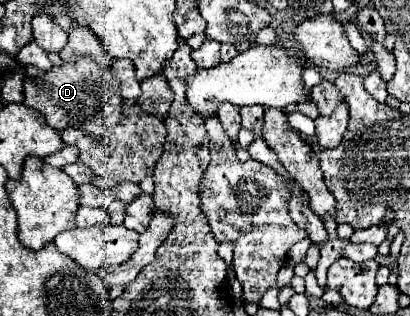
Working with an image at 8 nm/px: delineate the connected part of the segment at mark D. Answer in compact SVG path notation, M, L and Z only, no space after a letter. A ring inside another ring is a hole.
M81 56L81 60L73 62L63 62L51 70L41 70L33 64L25 66L23 96L25 106L39 110L47 118L49 126L59 132L65 128L79 128L87 134L103 136L105 130L113 128L121 120L123 114L121 82L115 78L111 68L99 66L99 62L89 56Z

